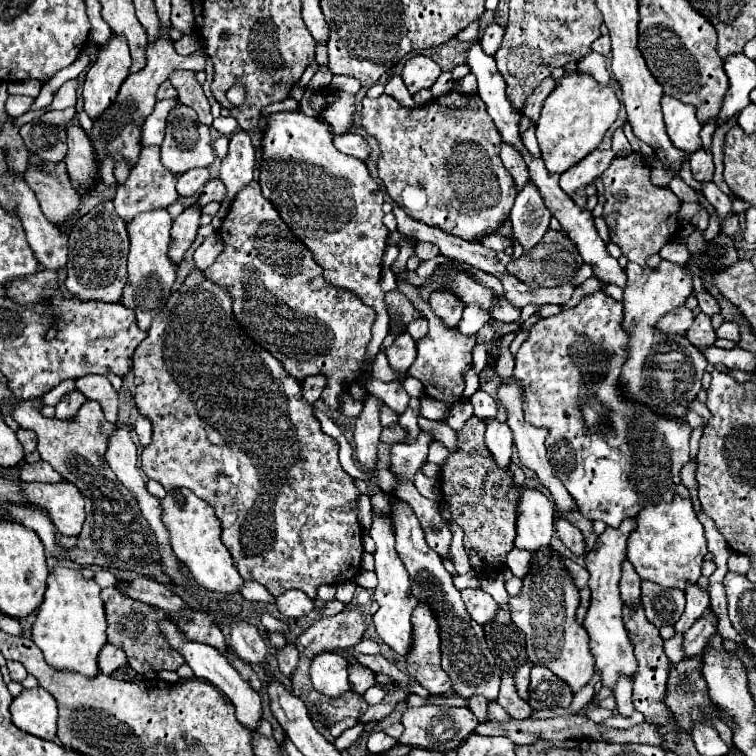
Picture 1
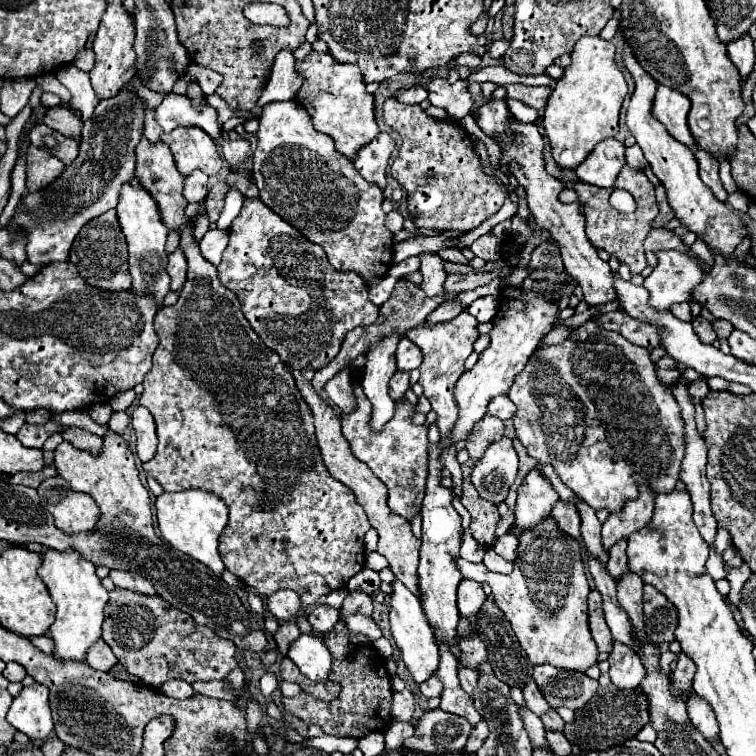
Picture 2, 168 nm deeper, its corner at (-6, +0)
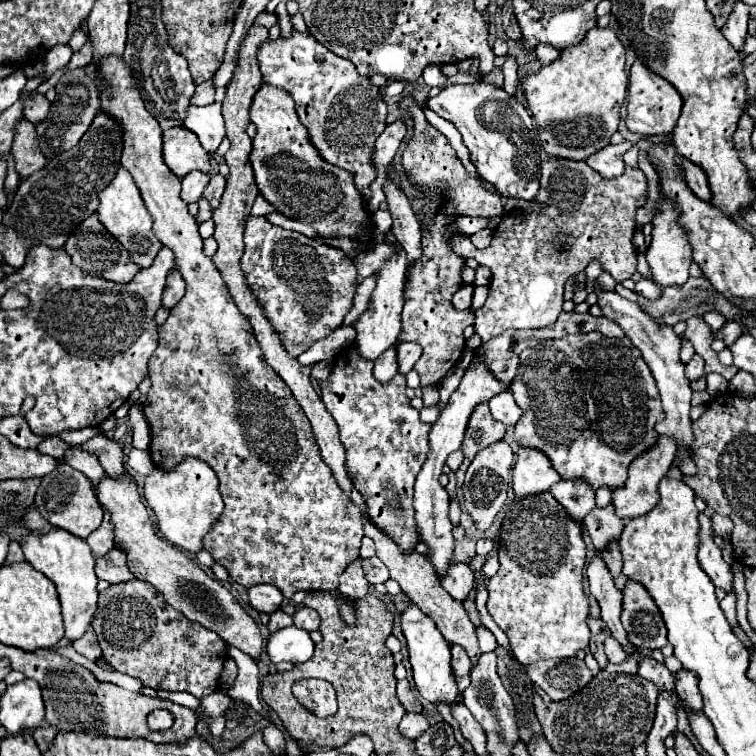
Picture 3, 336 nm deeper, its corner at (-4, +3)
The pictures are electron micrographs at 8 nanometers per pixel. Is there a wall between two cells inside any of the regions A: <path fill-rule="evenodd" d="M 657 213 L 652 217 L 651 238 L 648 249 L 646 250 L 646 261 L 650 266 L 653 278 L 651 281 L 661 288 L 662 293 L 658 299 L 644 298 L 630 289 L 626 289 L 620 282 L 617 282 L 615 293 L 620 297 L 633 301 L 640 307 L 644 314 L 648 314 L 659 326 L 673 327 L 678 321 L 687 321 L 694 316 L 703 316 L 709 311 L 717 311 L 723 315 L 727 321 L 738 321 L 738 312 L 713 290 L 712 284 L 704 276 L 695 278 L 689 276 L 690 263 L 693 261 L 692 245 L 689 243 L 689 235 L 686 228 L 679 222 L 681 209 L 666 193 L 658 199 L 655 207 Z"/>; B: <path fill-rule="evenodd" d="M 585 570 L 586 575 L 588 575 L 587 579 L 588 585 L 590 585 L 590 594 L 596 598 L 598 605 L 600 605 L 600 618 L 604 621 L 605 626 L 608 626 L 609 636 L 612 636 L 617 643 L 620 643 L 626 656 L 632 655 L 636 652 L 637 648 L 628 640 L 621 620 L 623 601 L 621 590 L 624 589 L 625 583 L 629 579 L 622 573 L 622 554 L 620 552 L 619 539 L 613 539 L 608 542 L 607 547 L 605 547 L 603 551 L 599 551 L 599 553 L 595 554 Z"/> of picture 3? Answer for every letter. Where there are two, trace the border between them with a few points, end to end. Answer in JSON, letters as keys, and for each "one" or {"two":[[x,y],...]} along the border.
{"A":{"two":[[689,276],[686,282],[661,288]]},"B":{"two":[[598,553],[613,583],[620,590]]}}

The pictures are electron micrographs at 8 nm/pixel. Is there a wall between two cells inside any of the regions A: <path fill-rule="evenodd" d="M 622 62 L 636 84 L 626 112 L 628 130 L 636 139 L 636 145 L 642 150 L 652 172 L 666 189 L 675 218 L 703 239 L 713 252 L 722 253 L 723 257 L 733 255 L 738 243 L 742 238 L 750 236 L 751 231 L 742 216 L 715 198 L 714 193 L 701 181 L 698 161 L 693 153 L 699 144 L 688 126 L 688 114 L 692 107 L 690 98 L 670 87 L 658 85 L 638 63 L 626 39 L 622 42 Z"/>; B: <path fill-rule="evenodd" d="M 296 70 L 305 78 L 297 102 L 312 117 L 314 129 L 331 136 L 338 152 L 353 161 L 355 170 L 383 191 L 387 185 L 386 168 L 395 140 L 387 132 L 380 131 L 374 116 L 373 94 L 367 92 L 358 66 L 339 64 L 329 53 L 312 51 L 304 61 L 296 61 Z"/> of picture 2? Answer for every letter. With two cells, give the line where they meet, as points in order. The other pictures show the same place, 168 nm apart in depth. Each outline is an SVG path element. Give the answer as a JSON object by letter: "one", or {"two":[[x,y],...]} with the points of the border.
{"A":{"two":[[659,85],[653,98],[653,115],[673,137],[692,149]]},"B":{"two":[[381,133],[378,133],[370,141],[363,144],[355,152],[353,160]]}}

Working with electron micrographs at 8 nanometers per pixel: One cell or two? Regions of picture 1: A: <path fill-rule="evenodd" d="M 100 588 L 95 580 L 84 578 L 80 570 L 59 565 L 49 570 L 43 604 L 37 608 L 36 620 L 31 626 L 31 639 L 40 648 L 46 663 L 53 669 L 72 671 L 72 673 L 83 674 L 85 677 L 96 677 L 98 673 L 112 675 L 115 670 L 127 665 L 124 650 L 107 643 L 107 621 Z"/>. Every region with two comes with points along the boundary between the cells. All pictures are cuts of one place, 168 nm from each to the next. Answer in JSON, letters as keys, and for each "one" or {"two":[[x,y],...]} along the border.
{"A":{"two":[[107,643],[99,651],[96,658],[100,672]]}}

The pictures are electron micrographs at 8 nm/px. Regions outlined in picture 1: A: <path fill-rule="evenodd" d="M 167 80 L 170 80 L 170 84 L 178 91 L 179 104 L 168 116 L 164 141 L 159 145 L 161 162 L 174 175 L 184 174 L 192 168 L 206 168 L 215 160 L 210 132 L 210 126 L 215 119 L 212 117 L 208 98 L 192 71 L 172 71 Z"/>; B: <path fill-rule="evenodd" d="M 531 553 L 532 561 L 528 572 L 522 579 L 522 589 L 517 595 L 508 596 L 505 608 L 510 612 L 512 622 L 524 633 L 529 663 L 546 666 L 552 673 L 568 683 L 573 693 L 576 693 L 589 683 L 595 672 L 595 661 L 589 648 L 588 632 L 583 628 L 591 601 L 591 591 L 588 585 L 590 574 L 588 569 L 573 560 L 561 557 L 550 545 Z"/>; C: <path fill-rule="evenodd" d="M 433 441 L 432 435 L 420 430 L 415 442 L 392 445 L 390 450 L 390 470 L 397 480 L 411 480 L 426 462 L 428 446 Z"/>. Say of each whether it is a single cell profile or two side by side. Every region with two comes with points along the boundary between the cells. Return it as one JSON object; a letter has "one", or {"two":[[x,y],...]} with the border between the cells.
{"A":{"two":[[179,103],[187,105],[197,118],[209,127]]},"B":{"two":[[561,557],[578,591],[579,600],[574,616],[576,622],[582,625]]},"C":"one"}

